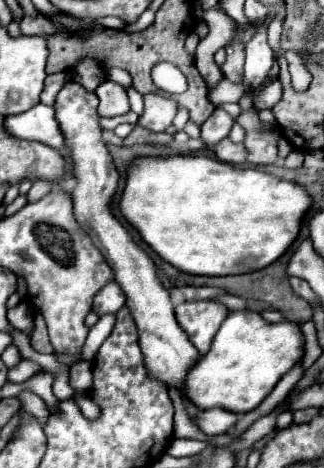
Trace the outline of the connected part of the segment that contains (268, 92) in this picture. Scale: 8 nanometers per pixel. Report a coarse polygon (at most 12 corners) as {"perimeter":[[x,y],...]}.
{"perimeter":[[265,80],[253,92],[257,110],[273,108],[281,98],[279,80]]}

